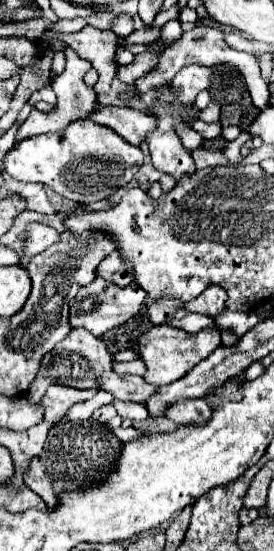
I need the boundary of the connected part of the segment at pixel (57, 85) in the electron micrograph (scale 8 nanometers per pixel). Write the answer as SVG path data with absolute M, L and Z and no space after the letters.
M70 47L64 49L64 57L66 57L66 69L64 69L64 73L52 79L52 89L54 89L56 99L58 99L54 111L50 111L50 113L40 113L38 109L34 109L34 111L30 113L30 117L28 117L28 119L22 123L22 127L18 129L16 143L20 143L22 139L40 135L40 133L60 131L60 129L64 129L66 125L70 125L70 123L74 123L74 121L78 121L78 119L88 119L88 117L94 113L94 109L96 109L96 105L98 105L96 91L94 91L92 87L88 87L88 85L84 83L84 79L82 79L82 77L84 77L84 65L88 65L88 61L80 59L80 57L76 55L76 51L70 49Z

